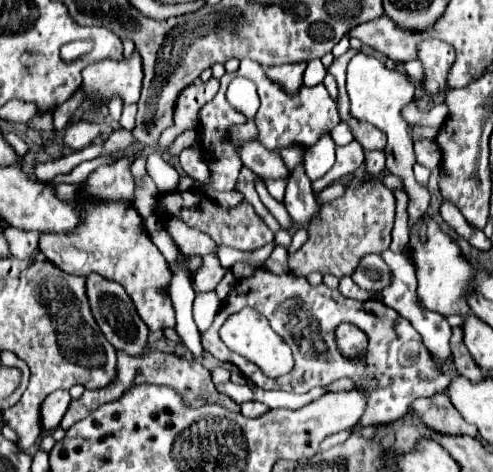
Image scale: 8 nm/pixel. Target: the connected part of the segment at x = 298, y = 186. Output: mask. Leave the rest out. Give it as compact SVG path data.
M299 162L291 174L283 204L299 226L307 226L319 216L319 204L311 190L311 180L305 174L303 162Z

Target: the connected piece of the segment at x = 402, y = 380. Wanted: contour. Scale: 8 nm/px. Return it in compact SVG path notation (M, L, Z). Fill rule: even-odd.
M259 268L255 276L243 278L235 284L231 294L227 296L223 308L215 316L213 326L201 334L203 348L213 354L221 362L235 364L253 384L263 390L287 390L295 394L305 394L315 386L327 386L339 378L351 378L355 388L369 390L369 406L365 408L359 426L371 424L387 424L403 418L409 412L409 406L417 398L431 398L435 394L447 392L447 384L451 384L451 376L459 376L453 356L445 362L437 362L425 348L419 332L411 326L409 320L403 320L399 312L387 308L387 304L379 300L359 302L353 298L345 298L339 290L331 290L325 284L317 288L309 286L305 278L293 276L291 272L277 276L265 268ZM245 306L253 306L257 312L267 316L271 328L283 336L295 356L295 368L291 372L289 384L283 380L271 380L263 376L255 364L243 360L243 356L231 352L219 340L219 328L223 326L225 314L235 314ZM341 322L353 322L369 336L369 346L357 358L345 358L335 344L335 328Z

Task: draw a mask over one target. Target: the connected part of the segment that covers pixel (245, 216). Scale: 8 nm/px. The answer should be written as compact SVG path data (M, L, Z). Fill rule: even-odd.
M167 192L167 194L159 194L157 200L157 210L161 214L161 222L167 218L179 218L185 224L189 224L191 228L199 228L205 230L219 246L231 246L237 250L257 250L265 244L269 244L275 234L267 228L267 224L255 214L253 206L249 202L241 202L233 208L225 208L219 206L217 202L213 202L207 194L203 192Z

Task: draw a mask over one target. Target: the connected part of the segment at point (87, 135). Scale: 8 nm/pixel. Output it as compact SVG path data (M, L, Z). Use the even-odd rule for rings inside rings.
M75 122L69 126L67 134L65 134L65 144L73 150L85 148L87 144L91 144L95 140L95 136L101 134L101 126L99 122Z

